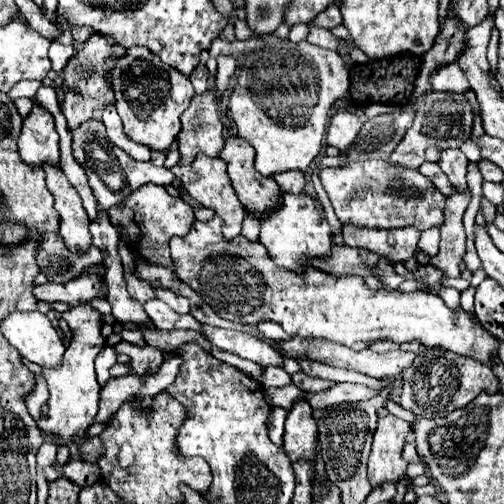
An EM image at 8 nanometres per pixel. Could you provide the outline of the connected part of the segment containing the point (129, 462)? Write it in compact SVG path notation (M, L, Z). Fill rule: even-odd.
M121 446L119 448L119 454L117 454L117 460L119 460L119 466L121 468L131 468L133 466L133 450L131 450L131 446Z

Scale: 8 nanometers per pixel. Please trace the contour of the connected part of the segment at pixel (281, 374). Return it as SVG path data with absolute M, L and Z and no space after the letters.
M265 366L259 382L263 388L279 388L279 386L291 384L291 376L279 366Z

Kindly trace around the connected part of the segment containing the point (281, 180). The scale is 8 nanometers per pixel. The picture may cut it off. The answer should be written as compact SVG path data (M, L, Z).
M283 172L281 176L275 176L275 182L281 186L283 192L301 194L305 186L305 178L301 172Z

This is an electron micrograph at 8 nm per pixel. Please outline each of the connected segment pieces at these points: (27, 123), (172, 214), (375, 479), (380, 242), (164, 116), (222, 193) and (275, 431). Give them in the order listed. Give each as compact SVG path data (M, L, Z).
M35 104L31 114L23 120L19 152L25 164L33 168L41 168L43 164L59 166L59 134L55 130L53 116L39 104Z
M145 184L137 188L135 194L131 194L125 200L125 206L121 208L113 206L109 210L109 216L113 224L119 228L123 240L127 240L131 252L167 268L173 266L169 254L171 236L183 236L185 232L189 232L191 224L195 222L193 208L189 204L185 204L181 198L171 198L163 186L155 186L155 184Z
M393 414L379 418L367 468L371 486L381 486L385 482L397 484L405 476L407 462L401 458L401 448L407 442L409 432L409 424Z
M343 228L343 238L347 246L371 250L391 264L415 258L419 234L421 232L417 232L417 228L399 228L385 232L367 228L361 228L361 232L353 232L353 228Z
M131 48L127 56L121 56L121 68L117 68L117 84L113 84L117 98L117 112L123 120L123 132L137 144L145 144L155 152L167 150L181 130L181 114L189 108L193 98L193 84L181 72L163 64L147 48Z
M197 156L197 160L193 164L173 166L171 172L179 180L183 180L183 188L189 192L191 198L195 198L201 206L211 208L217 216L221 216L221 220L223 220L223 236L227 240L233 240L235 236L241 234L245 210L241 208L241 202L237 200L237 194L233 192L231 184L229 184L229 178L227 178L227 170L225 168L227 168L227 164L221 158Z
M274 407L269 416L269 436L271 436L271 442L277 446L283 444L285 416L287 416L287 412L281 407Z

